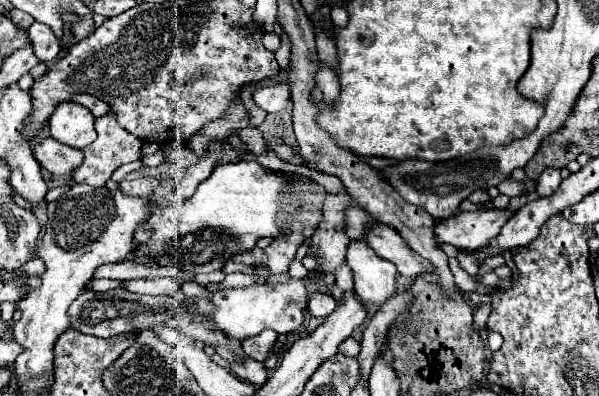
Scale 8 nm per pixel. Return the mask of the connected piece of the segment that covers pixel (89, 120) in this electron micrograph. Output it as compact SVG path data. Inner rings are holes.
M61 103L49 121L51 137L63 145L83 149L97 137L93 113L77 103Z

